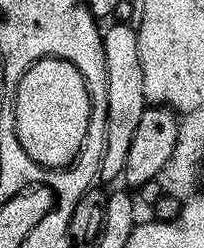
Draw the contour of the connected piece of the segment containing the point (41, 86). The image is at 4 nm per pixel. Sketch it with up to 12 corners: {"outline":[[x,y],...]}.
{"outline":[[78,62],[21,88],[23,148],[58,177],[81,163],[98,109]]}

